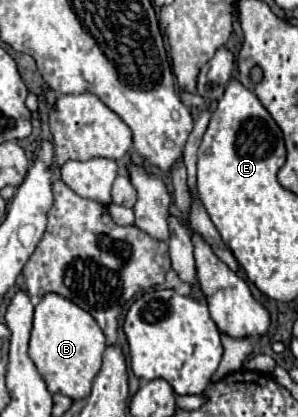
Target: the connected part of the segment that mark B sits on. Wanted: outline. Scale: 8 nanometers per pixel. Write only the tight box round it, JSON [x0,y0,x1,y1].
[29,293,105,399]

